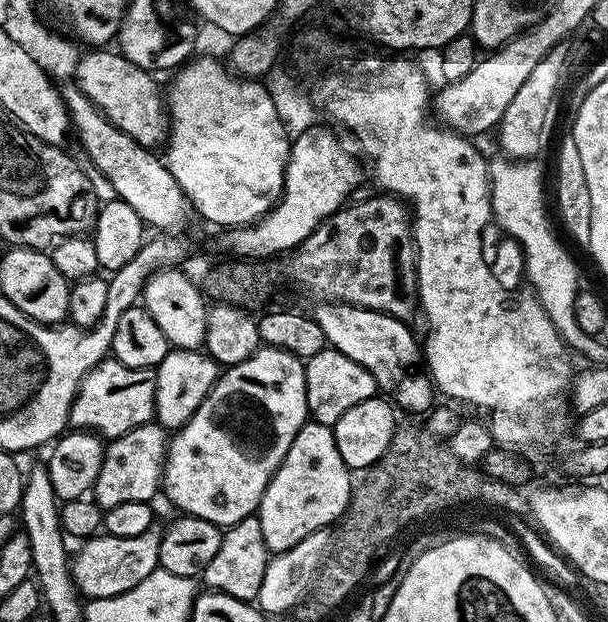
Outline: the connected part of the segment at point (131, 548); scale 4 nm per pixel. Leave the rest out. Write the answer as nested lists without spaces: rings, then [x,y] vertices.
[[[157,528],[143,532],[143,536],[130,538],[102,533],[100,536],[84,539],[80,543],[81,551],[75,554],[71,562],[73,581],[86,599],[119,596],[135,588],[139,580],[147,580],[151,572],[158,570],[160,543],[161,530]]]

